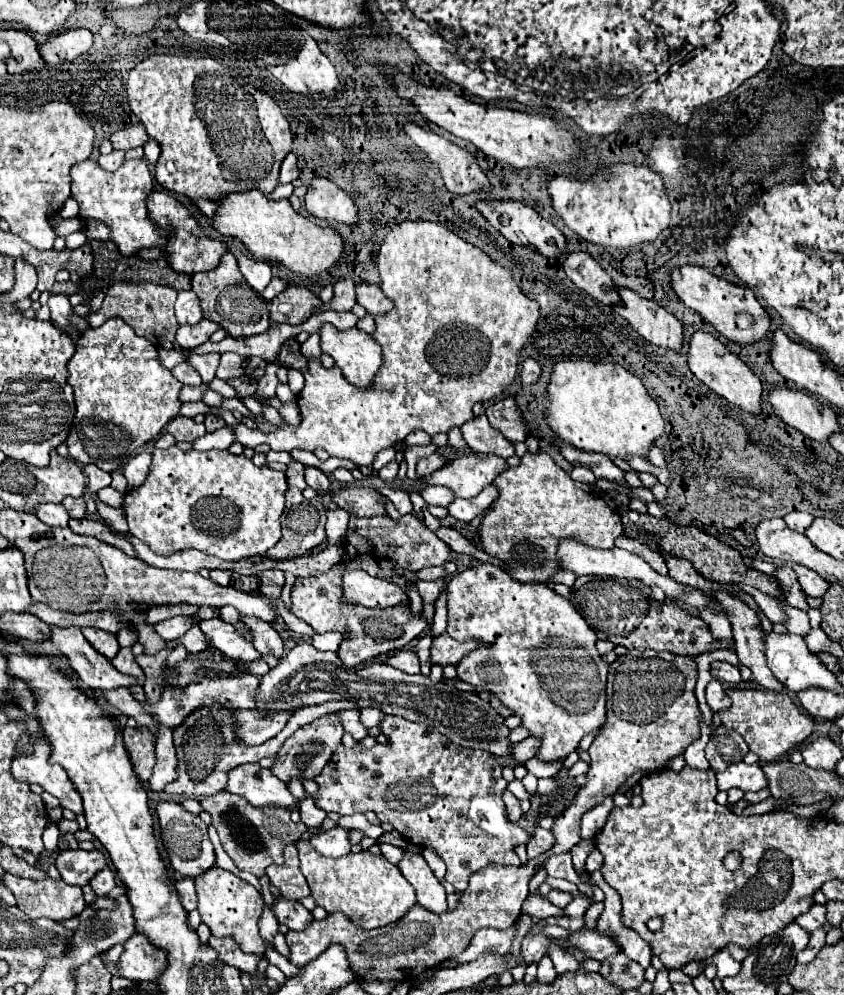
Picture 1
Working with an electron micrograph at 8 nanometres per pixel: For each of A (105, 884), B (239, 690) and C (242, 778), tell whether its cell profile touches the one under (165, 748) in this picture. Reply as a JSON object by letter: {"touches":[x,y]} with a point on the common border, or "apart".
{"A":"apart","B":{"touches":[164,723]},"C":"apart"}

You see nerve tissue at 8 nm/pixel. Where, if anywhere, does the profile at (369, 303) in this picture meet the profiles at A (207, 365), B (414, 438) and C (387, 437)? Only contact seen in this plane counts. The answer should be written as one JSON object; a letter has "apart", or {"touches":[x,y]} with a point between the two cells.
{"A":"apart","B":"apart","C":{"touches":[386,297]}}

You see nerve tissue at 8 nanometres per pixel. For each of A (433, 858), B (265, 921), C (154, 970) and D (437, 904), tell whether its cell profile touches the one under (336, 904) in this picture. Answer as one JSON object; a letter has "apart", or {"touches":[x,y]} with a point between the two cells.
{"A":"apart","B":"apart","C":"apart","D":{"touches":[408,881]}}

